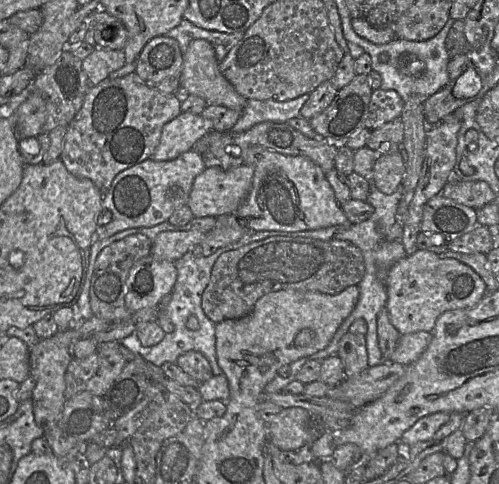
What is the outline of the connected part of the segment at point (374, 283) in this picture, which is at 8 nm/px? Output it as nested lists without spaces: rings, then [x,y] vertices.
[[[370,180],[370,191],[366,202],[374,208],[374,212],[369,219],[361,223],[351,224],[350,226],[336,225],[316,230],[292,233],[298,234],[298,236],[316,238],[323,241],[332,239],[349,241],[361,250],[365,262],[365,274],[362,281],[358,284],[359,299],[353,311],[340,325],[329,345],[325,349],[300,359],[295,365],[290,365],[291,374],[295,377],[300,368],[306,362],[310,360],[323,361],[330,356],[336,355],[339,350],[339,342],[341,338],[349,331],[350,326],[359,318],[364,319],[368,326],[366,333],[368,366],[377,366],[384,361],[378,344],[377,318],[379,312],[386,306],[387,302],[386,278],[388,272],[396,262],[407,256],[402,242],[388,242],[385,239],[385,236],[396,222],[396,212],[401,196],[402,184],[392,194],[385,194],[381,192]]]

